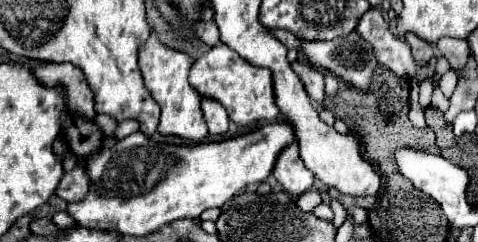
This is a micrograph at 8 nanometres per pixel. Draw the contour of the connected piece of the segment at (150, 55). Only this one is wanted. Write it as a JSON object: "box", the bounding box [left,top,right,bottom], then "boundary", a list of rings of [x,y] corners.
{"box":[138,26,208,142],"boundary":[[[150,26],[148,40],[138,50],[138,56],[140,56],[140,70],[144,76],[144,84],[152,92],[154,100],[160,104],[160,110],[162,110],[158,132],[176,134],[192,142],[204,140],[204,136],[208,134],[208,128],[200,110],[200,94],[188,82],[188,72],[192,68],[194,58],[182,50],[164,46],[152,26]]]}

